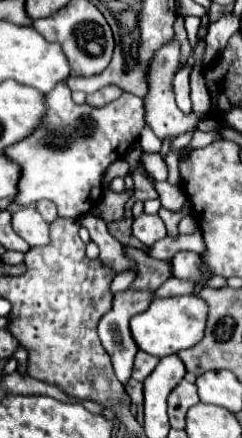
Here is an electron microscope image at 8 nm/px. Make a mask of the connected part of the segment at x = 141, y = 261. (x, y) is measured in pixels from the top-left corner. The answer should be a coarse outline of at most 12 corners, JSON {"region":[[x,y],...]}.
{"region":[[124,246],[137,263],[133,289],[159,289],[171,277],[171,261],[151,259]]}

